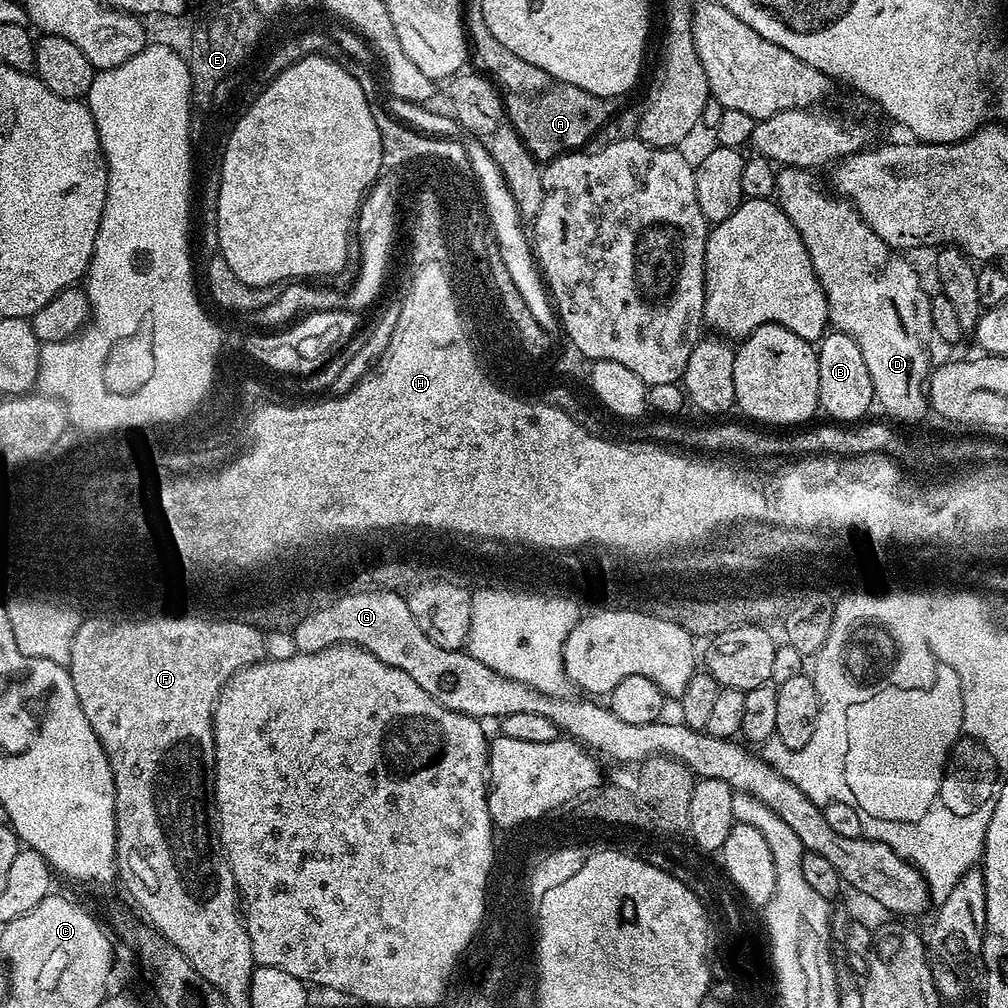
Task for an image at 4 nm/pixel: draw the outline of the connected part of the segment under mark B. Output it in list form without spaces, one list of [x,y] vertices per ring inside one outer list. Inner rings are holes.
[[[835,330],[829,331],[819,341],[818,351],[818,390],[820,391],[820,408],[827,419],[832,422],[860,422],[871,408],[874,408],[874,386],[870,382],[870,370],[866,370],[866,361],[862,358],[862,350],[854,338]]]

